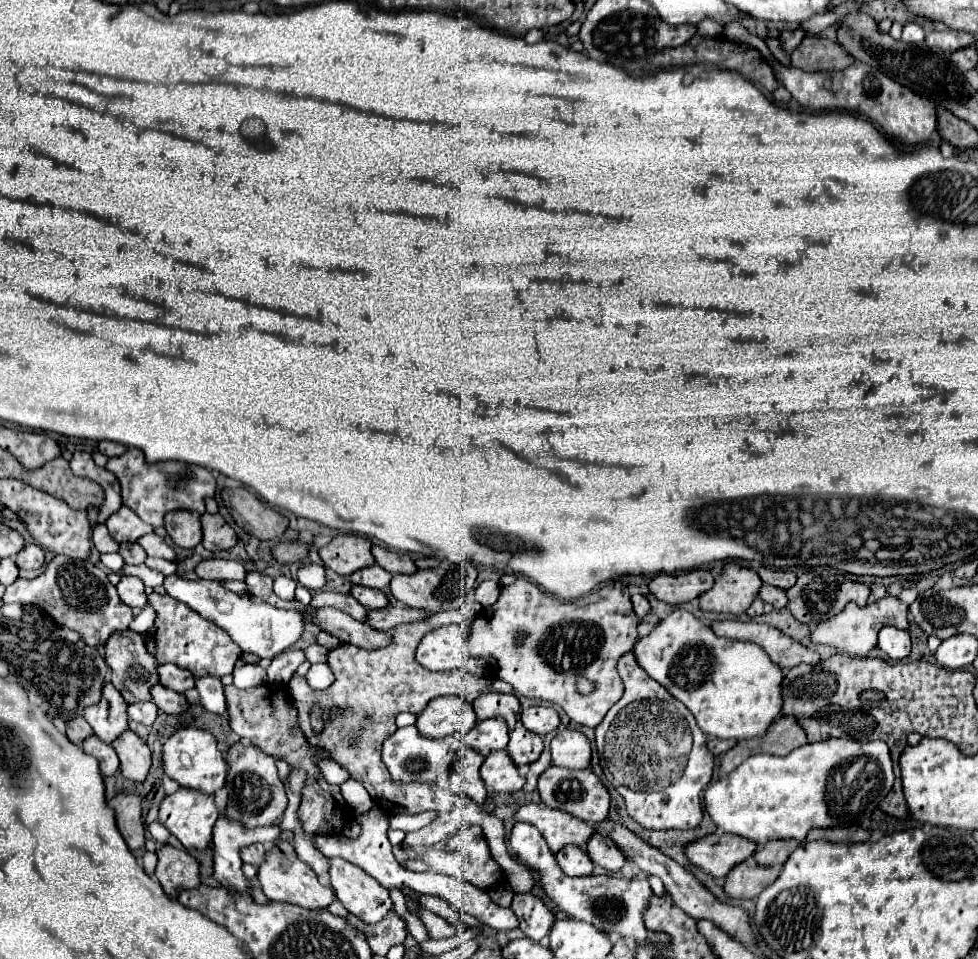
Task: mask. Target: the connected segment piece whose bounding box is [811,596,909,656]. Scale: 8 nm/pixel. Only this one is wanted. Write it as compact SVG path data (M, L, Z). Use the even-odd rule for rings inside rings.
M881 598L865 608L859 608L855 604L845 606L843 612L839 612L835 618L823 622L817 626L817 630L811 634L813 644L827 644L835 646L839 652L847 652L851 656L867 656L877 646L877 634L883 626L895 626L901 630L909 630L909 606L903 604L899 598Z

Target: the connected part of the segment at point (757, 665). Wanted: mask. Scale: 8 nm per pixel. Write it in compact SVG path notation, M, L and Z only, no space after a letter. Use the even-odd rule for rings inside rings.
M675 610L635 644L637 664L695 716L699 728L715 738L757 738L781 714L783 670L755 642L717 636L687 610Z

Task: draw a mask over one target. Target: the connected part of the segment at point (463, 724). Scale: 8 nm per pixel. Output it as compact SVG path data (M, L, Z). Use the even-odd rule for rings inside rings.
M441 696L427 704L427 708L417 716L417 730L425 738L445 738L455 732L467 734L477 724L473 706L459 696Z

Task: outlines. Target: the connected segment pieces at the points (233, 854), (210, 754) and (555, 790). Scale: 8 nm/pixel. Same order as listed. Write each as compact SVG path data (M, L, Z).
M221 816L213 828L213 844L215 844L215 878L225 886L227 890L235 892L247 892L249 880L241 872L241 848L255 843L275 844L279 840L279 828L253 828L247 830L239 822L229 820L227 816Z
M181 728L163 746L163 770L185 788L213 794L225 786L227 762L211 732L201 728Z
M557 766L547 768L539 776L539 794L545 806L563 810L585 822L603 822L609 816L609 792L589 768L587 770L567 770Z

